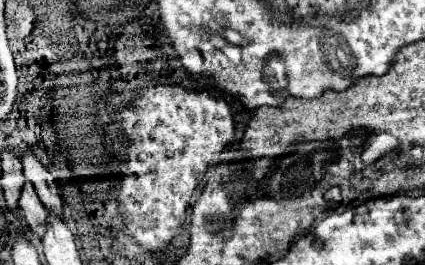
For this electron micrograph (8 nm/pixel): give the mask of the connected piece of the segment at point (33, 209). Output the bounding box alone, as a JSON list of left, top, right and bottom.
[20,183,48,239]

